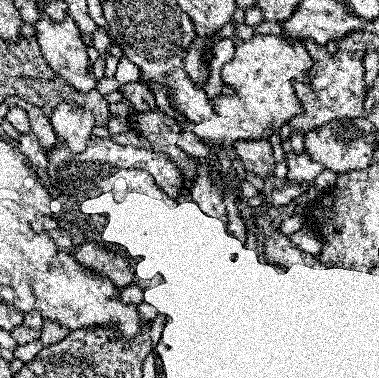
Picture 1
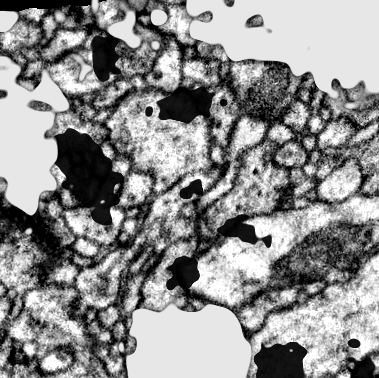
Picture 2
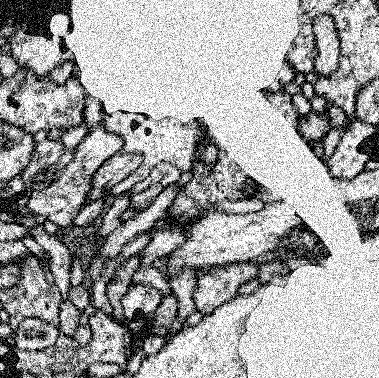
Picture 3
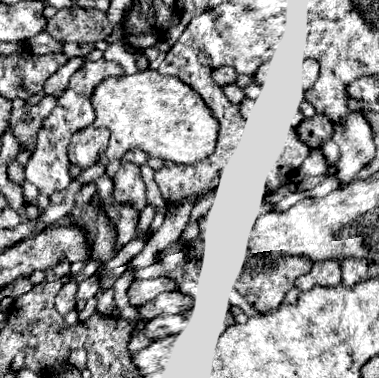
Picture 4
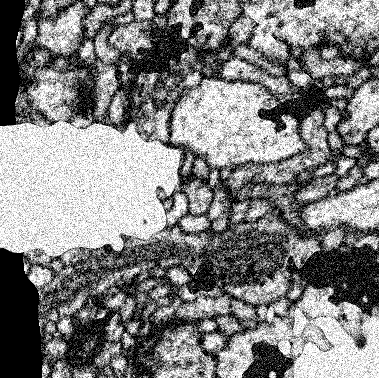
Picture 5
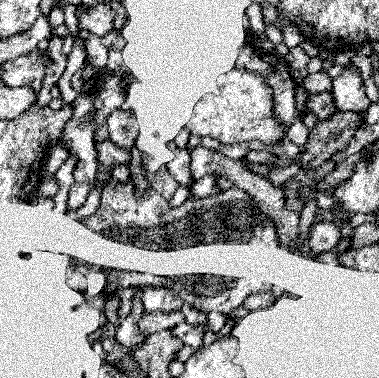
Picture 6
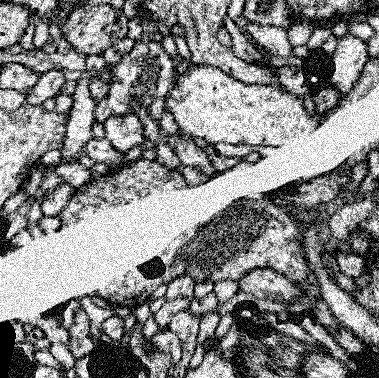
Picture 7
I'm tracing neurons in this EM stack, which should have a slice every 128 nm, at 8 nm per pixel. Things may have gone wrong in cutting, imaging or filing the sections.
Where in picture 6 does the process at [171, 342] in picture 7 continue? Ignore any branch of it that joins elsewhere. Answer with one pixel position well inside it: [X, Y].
[129, 334]

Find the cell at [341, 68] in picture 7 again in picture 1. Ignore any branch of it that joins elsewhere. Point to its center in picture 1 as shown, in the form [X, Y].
[74, 125]

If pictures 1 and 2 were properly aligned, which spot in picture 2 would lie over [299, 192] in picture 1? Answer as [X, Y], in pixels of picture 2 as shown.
[88, 228]

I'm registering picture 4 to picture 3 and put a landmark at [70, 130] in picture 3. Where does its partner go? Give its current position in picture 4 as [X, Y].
[48, 101]

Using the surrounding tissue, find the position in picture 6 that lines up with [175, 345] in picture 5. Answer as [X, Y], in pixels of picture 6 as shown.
[134, 364]

